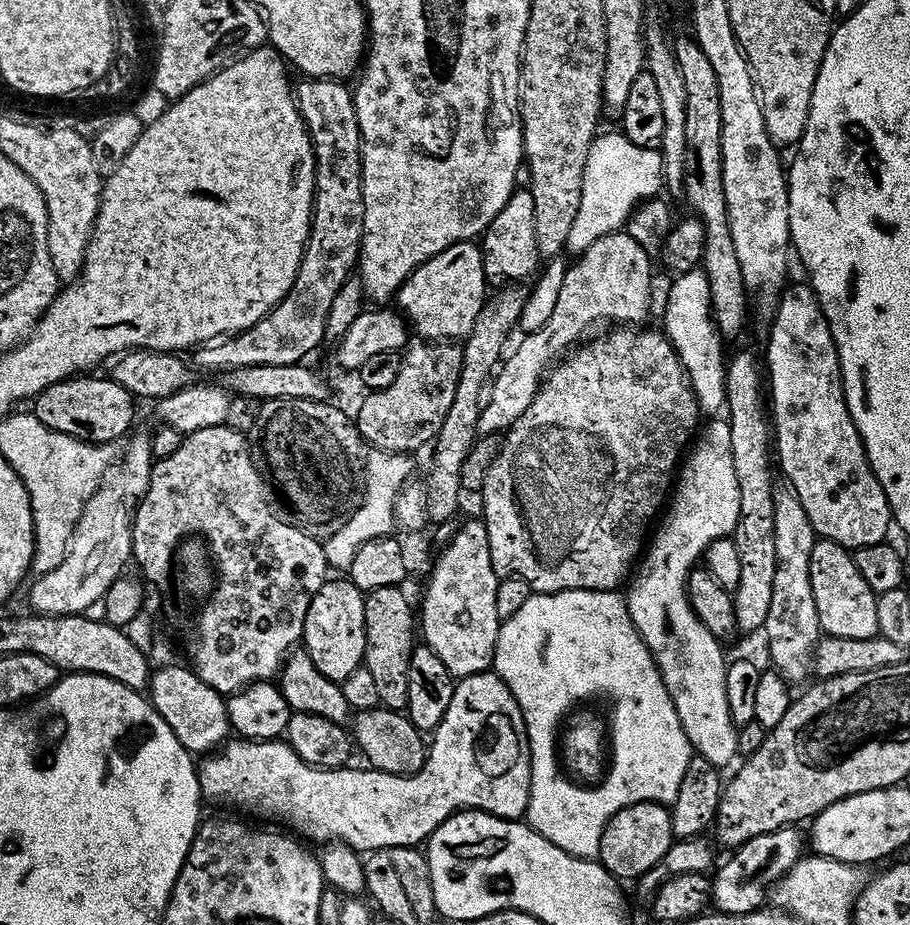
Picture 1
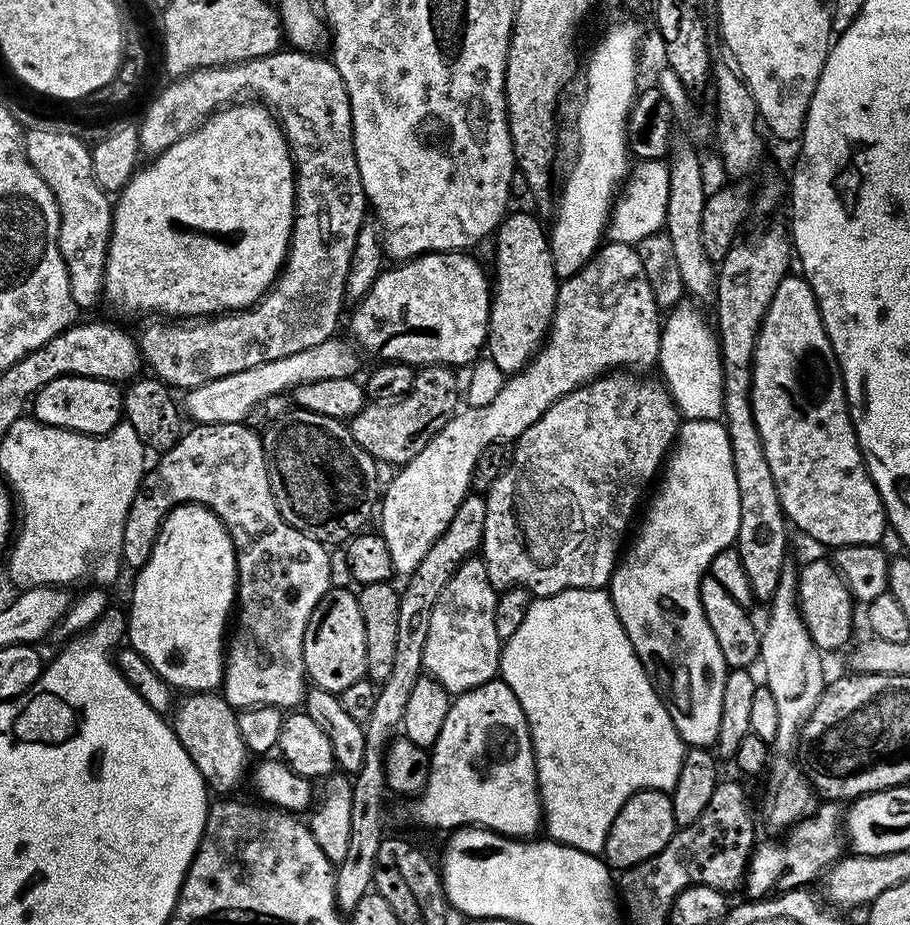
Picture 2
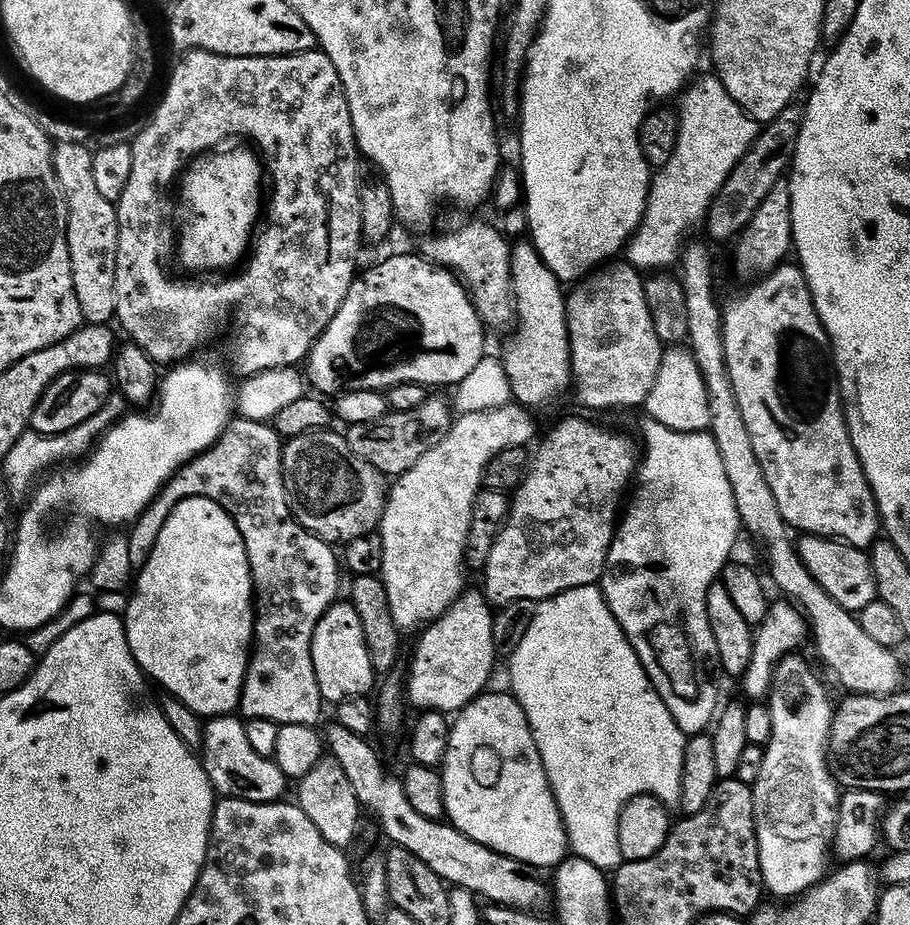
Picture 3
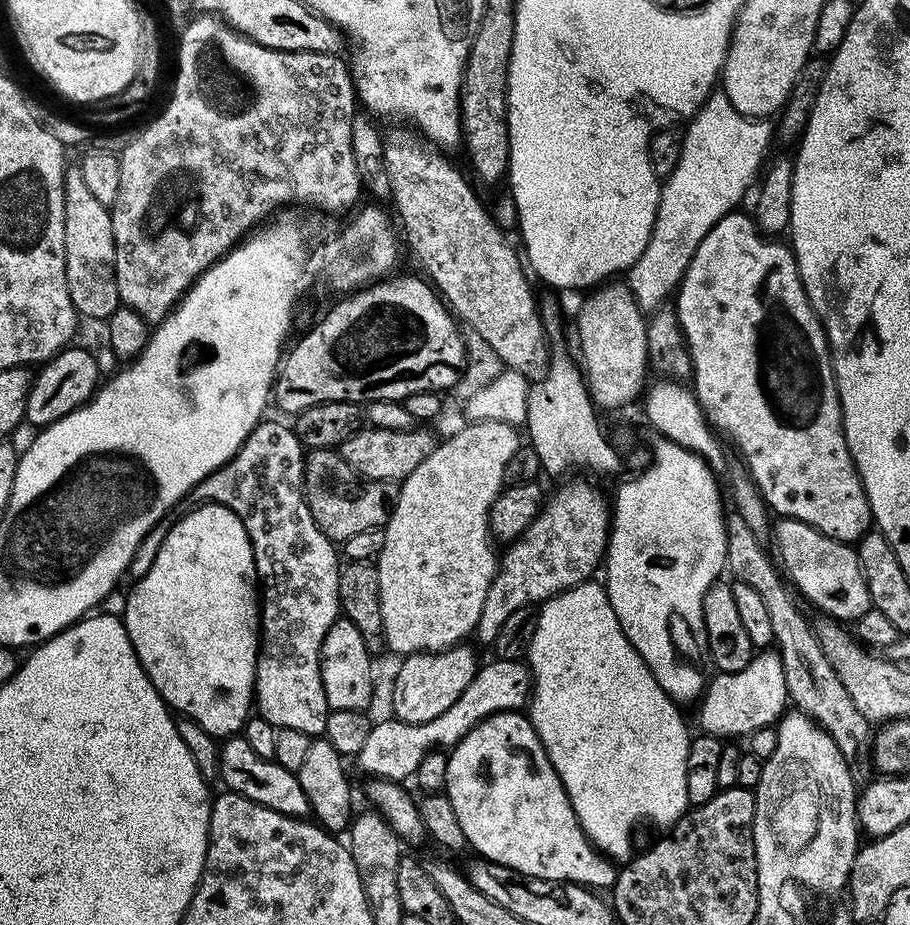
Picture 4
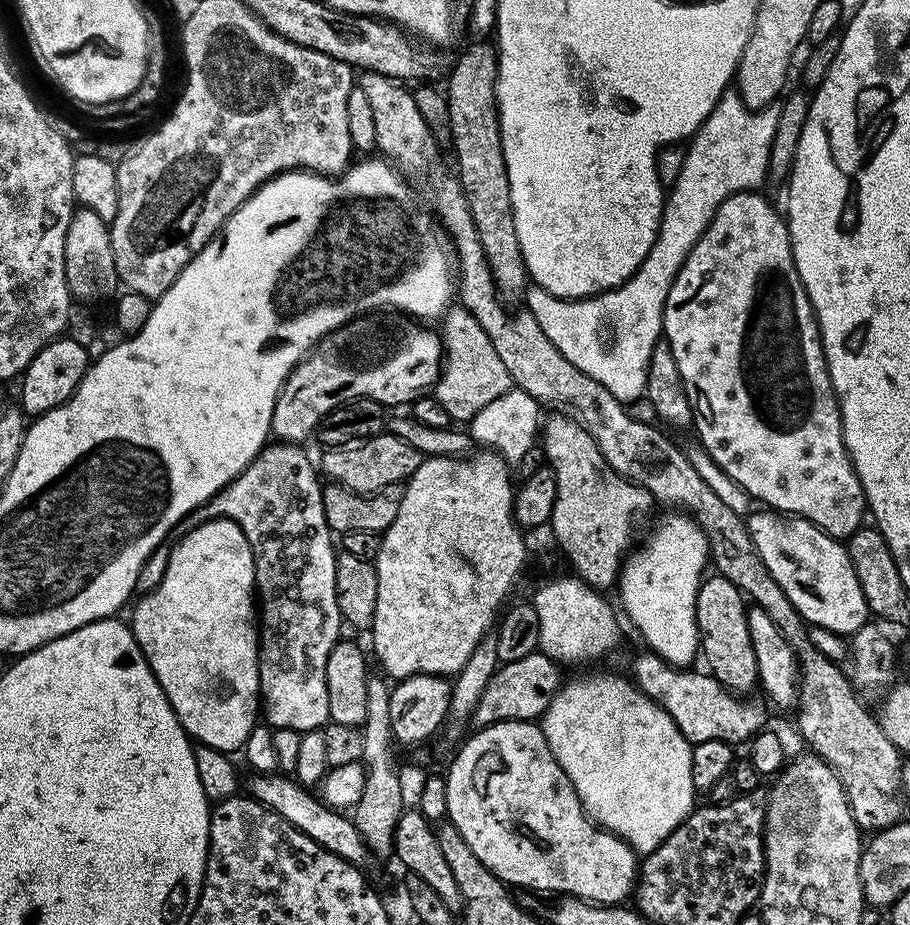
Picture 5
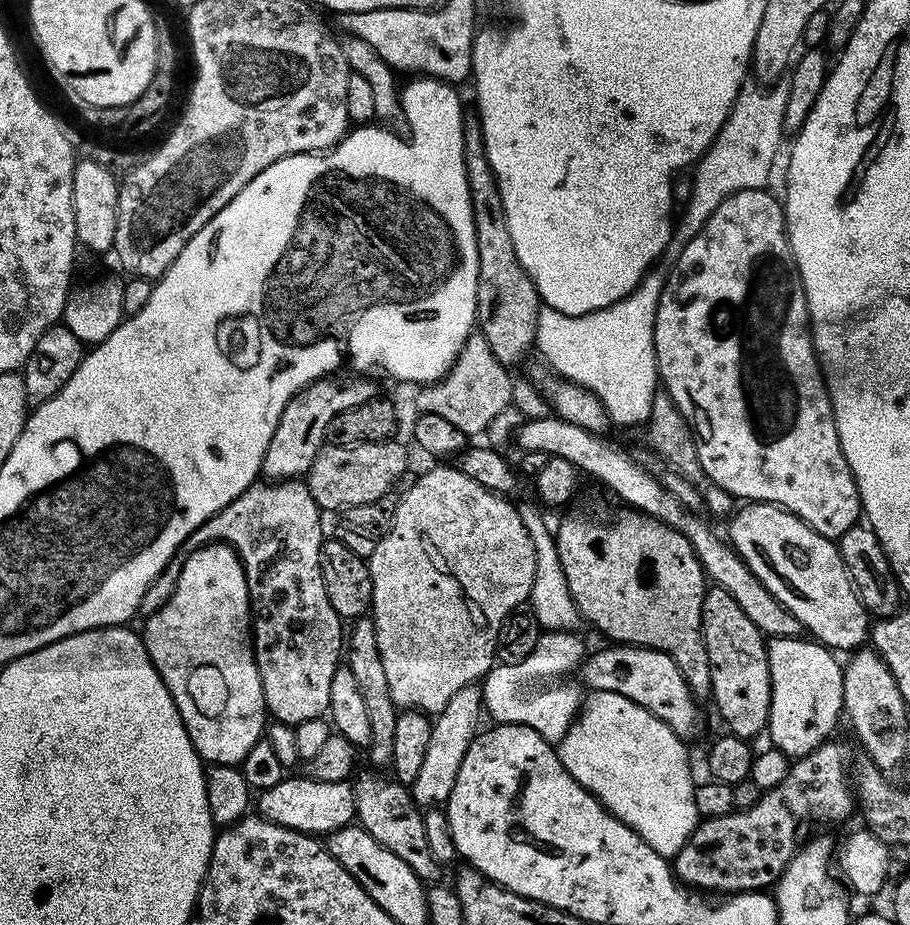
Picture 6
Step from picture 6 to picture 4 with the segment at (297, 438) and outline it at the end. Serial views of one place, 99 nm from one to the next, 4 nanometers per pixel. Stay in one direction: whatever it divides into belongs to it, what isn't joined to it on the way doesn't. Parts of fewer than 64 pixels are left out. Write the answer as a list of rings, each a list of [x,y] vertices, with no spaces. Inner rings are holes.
[[[393,274],[385,279],[377,280],[375,284],[369,284],[366,288],[337,299],[340,301],[293,348],[291,345],[287,349],[274,381],[274,404],[277,404],[284,412],[295,414],[302,410],[310,410],[310,406],[318,406],[322,402],[349,400],[350,403],[359,405],[374,400],[398,400],[402,402],[410,394],[435,392],[445,390],[444,388],[448,388],[448,390],[455,389],[465,368],[465,337],[462,335],[461,325],[458,323],[457,317],[450,311],[448,304],[442,299],[440,292],[427,279],[421,278],[419,280],[416,276],[400,275]]]

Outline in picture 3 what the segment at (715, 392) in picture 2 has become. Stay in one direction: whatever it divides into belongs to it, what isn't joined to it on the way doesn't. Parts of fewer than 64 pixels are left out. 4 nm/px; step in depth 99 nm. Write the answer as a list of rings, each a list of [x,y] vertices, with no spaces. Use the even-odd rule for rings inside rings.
[[[668,346],[663,349],[658,366],[658,378],[644,399],[643,411],[653,420],[662,422],[675,432],[703,432],[712,423],[710,406],[706,402],[706,386],[698,370],[698,362],[684,346]]]

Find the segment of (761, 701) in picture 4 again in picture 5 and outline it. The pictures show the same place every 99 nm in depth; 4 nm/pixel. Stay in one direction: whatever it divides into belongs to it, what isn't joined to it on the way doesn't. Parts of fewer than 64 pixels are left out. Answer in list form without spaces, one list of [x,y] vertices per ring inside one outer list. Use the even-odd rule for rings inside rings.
[[[644,650],[644,653],[632,664],[630,679],[637,688],[642,690],[642,694],[649,696],[655,704],[666,710],[666,714],[670,714],[670,718],[674,718],[674,726],[678,726],[678,730],[688,739],[688,743],[691,745],[698,742],[721,740],[727,744],[739,746],[740,743],[743,745],[745,742],[751,741],[752,737],[765,727],[764,708],[758,701],[744,700],[748,698],[741,698],[737,693],[724,688],[722,682],[718,682],[715,676],[707,671],[692,671],[688,668],[673,668],[657,652]]]

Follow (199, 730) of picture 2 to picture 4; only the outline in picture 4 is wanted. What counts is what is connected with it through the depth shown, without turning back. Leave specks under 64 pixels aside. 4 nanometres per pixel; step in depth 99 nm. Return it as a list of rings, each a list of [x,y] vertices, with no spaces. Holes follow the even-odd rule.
[[[243,735],[229,736],[220,744],[219,779],[224,780],[223,787],[227,791],[250,798],[262,806],[274,809],[278,814],[297,818],[304,818],[309,815],[310,809],[306,790],[302,790],[302,782],[295,772],[286,770],[275,760],[267,760],[254,754],[250,742],[246,742]]]

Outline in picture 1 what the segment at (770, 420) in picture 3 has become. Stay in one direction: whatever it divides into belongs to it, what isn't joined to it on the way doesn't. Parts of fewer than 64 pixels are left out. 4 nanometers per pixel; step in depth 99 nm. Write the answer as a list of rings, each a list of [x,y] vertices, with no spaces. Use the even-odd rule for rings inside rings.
[[[807,283],[796,284],[785,287],[778,300],[778,307],[774,321],[771,323],[772,334],[768,340],[768,360],[766,356],[766,388],[770,393],[770,428],[774,433],[774,456],[778,461],[778,468],[784,471],[787,483],[793,492],[796,493],[798,502],[802,502],[802,510],[806,510],[806,518],[810,518],[810,526],[816,531],[817,537],[833,540],[841,544],[843,548],[855,550],[862,546],[874,546],[875,544],[885,543],[888,532],[888,524],[893,523],[892,511],[888,505],[886,494],[874,474],[874,470],[868,461],[868,455],[864,449],[862,438],[854,426],[854,418],[848,409],[848,403],[844,397],[844,379],[840,377],[840,359],[836,353],[836,343],[830,334],[830,326],[826,322],[824,312],[820,309],[820,303],[815,292]]]

